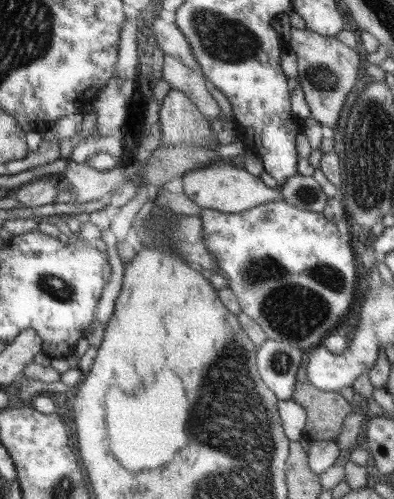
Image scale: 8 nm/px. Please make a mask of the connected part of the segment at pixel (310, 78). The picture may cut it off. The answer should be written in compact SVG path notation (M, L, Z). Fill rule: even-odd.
M292 28L288 45L297 56L299 86L302 87L305 100L310 107L310 116L323 126L334 129L346 96L357 82L357 70L362 58L356 52L356 48L346 46L336 37L325 37L307 29Z

